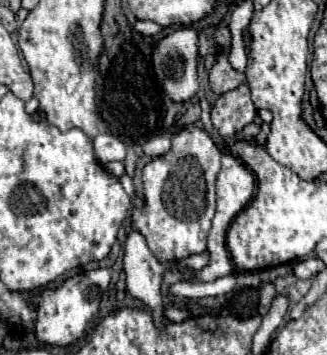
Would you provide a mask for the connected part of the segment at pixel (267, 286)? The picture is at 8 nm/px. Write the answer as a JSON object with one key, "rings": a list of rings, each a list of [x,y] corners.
{"rings":[[[266,282],[261,286],[260,299],[258,305],[258,314],[265,316],[271,307],[271,301],[276,296],[274,286],[270,282]]]}

